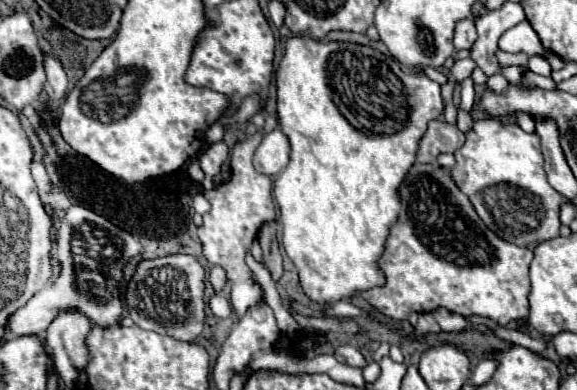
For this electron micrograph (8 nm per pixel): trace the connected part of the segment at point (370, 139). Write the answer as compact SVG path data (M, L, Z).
M294 36L288 40L286 44L286 54L280 62L280 70L276 74L276 88L278 88L278 116L280 116L280 128L288 134L290 138L290 162L288 166L276 176L274 180L274 200L280 208L280 222L282 222L282 244L284 250L288 254L288 258L292 260L292 264L298 270L300 276L300 286L304 290L304 294L318 302L318 304L330 304L330 302L338 302L338 300L350 300L354 294L366 292L370 288L376 286L384 286L386 278L382 268L378 266L378 260L384 252L390 228L396 224L398 214L400 214L400 184L404 182L408 170L412 168L412 164L416 162L416 152L418 152L418 144L428 128L430 120L436 120L442 116L444 112L444 102L440 96L440 86L438 82L432 82L426 76L408 76L400 70L398 62L394 58L386 58L384 54L380 54L378 50L370 48L370 46L360 46L360 44L342 44L342 42L316 42L312 38L306 36Z

